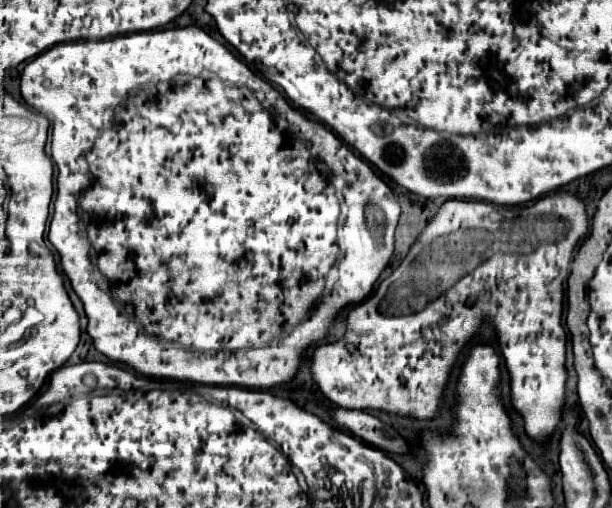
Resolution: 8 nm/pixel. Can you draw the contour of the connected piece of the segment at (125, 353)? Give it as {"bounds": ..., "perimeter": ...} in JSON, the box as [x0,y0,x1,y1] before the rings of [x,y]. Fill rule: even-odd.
{"bounds":[21,26,401,388],"perimeter":[[[197,26],[177,27],[173,30],[133,32],[133,34],[123,34],[123,36],[115,36],[109,40],[95,40],[95,42],[87,40],[87,42],[57,44],[51,50],[33,58],[25,66],[25,70],[21,74],[21,96],[31,108],[41,112],[41,116],[45,116],[49,120],[49,126],[50,122],[53,122],[51,160],[55,162],[59,174],[57,174],[57,196],[55,196],[55,204],[53,204],[55,208],[53,208],[53,218],[51,218],[47,238],[53,244],[53,248],[59,252],[63,272],[71,280],[75,294],[81,298],[81,302],[85,306],[85,314],[89,318],[87,332],[93,338],[93,346],[95,346],[95,350],[105,354],[109,360],[127,364],[129,368],[133,368],[135,372],[139,372],[143,376],[189,380],[189,382],[211,384],[211,386],[243,386],[243,388],[271,388],[277,384],[291,382],[295,378],[303,358],[305,358],[305,352],[309,348],[317,346],[327,336],[329,328],[333,326],[333,320],[339,316],[339,312],[343,308],[359,304],[371,294],[373,284],[377,282],[377,278],[381,276],[381,272],[389,264],[389,258],[393,256],[393,244],[395,244],[393,234],[395,234],[395,226],[397,226],[397,220],[401,214],[401,208],[399,208],[399,202],[397,202],[393,190],[375,174],[375,170],[369,166],[367,161],[357,156],[349,146],[345,146],[323,124],[307,120],[303,114],[295,112],[295,108],[287,108],[283,112],[285,114],[283,118],[281,118],[279,110],[269,110],[269,108],[275,108],[275,96],[279,96],[277,90],[271,84],[267,84],[265,80],[261,80],[259,76],[255,76],[239,58],[235,58],[225,46],[221,46],[215,38],[211,38],[205,30],[201,30]],[[87,164],[89,164],[89,180],[91,180],[89,188],[87,188],[87,174],[83,174],[83,170],[87,170]],[[83,188],[87,188],[87,190],[81,194],[79,206],[85,212],[89,212],[91,224],[95,226],[95,230],[87,230],[87,238],[89,238],[91,246],[97,248],[95,252],[99,252],[95,268],[103,274],[105,284],[109,286],[107,292],[103,292],[103,288],[99,288],[93,280],[93,268],[91,268],[91,262],[87,258],[87,242],[83,242],[83,238],[79,238],[79,228],[75,226],[75,222],[79,222],[75,198],[77,198],[79,190],[83,190]],[[267,238],[271,238],[271,248],[269,248],[267,258],[231,258],[231,254],[247,254],[247,246],[255,246],[255,242],[267,242]],[[337,260],[339,260],[339,264],[337,264],[339,266],[339,280],[335,284],[335,290],[329,296],[323,296],[325,278],[329,276],[329,270]],[[151,278],[163,278],[163,294],[159,294],[159,286],[155,286],[155,282],[151,282]],[[139,294],[149,294],[151,304],[147,302],[147,296],[141,298],[141,304],[139,304],[139,300],[135,300],[135,298],[139,298]]]}

